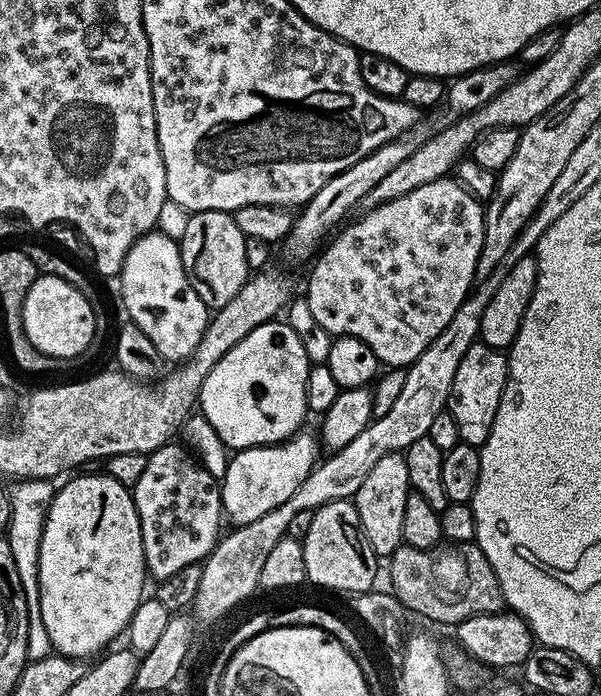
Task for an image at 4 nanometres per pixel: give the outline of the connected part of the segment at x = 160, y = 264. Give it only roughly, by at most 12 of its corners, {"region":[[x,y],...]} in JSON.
{"region":[[149,232],[118,277],[161,361],[198,350],[210,310],[180,246]]}

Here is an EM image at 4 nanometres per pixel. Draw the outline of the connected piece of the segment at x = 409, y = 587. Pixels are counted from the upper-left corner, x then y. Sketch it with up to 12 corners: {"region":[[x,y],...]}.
{"region":[[476,544],[391,556],[390,588],[432,624],[505,611]]}

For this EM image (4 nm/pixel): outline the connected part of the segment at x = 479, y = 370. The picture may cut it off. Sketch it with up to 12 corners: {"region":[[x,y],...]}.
{"region":[[474,343],[447,412],[483,449],[508,385],[508,356]]}

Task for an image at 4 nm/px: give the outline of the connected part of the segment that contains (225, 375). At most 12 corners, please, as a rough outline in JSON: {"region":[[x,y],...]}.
{"region":[[286,322],[214,366],[199,411],[230,450],[283,444],[314,365]]}

